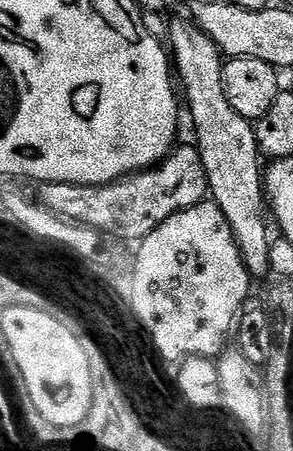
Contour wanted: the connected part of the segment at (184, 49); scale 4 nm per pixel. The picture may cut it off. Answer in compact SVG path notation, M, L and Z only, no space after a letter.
M188 18L173 19L168 25L168 33L170 56L183 99L184 96L188 99L188 108L192 111L195 143L200 149L202 166L206 166L211 199L222 210L226 222L230 222L230 230L248 268L249 277L267 277L272 266L270 250L274 236L268 233L270 209L264 191L262 164L260 168L262 157L253 121L242 118L242 114L230 106L230 98L226 98L226 90L222 86L226 60L218 45Z

